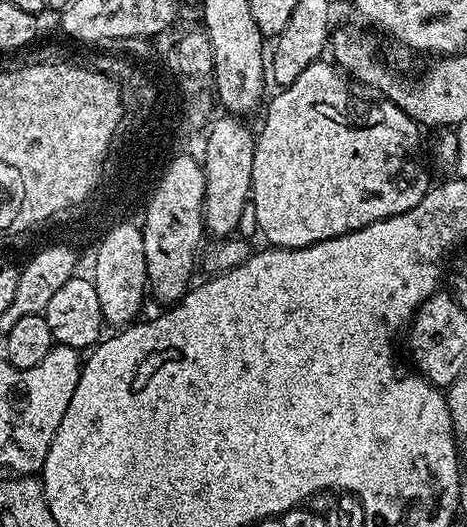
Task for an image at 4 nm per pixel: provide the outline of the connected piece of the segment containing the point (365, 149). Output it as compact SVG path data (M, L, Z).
M320 59L293 83L282 86L278 90L279 94L267 105L267 114L263 117L263 126L257 129L255 138L255 154L253 155L253 183L251 184L250 204L255 209L255 221L259 224L259 229L268 237L272 246L280 249L300 249L309 247L313 243L321 243L325 239L340 237L346 233L357 231L366 225L372 225L378 221L383 221L387 217L396 217L399 213L407 213L413 207L421 203L421 199L426 195L429 188L427 182L427 169L423 166L423 161L419 158L419 132L421 126L418 121L408 115L401 107L397 107L393 102L386 99L380 100L380 105L375 105L363 117L363 122L354 121L351 113L347 110L347 81L348 78L330 60Z

